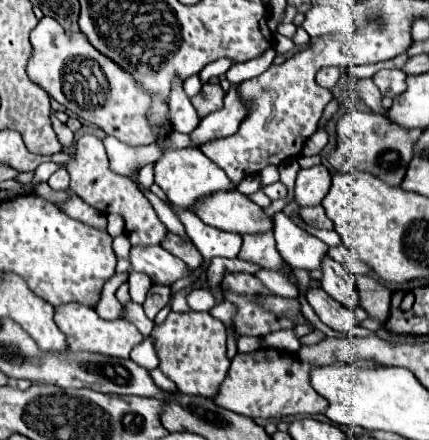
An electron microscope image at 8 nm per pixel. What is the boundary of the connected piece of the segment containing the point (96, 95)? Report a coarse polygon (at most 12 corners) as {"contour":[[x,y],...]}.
{"contour":[[46,16],[28,78],[130,146],[150,96],[82,32]]}

